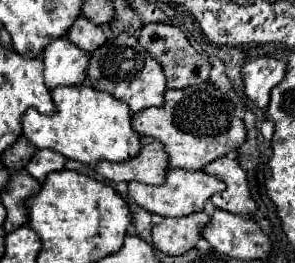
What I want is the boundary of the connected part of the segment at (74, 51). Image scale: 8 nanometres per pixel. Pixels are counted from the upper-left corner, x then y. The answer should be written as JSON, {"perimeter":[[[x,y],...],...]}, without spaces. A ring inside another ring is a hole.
{"perimeter":[[[59,37],[43,49],[45,61],[45,85],[49,89],[57,85],[79,85],[85,81],[85,69],[89,57],[67,37]]]}

